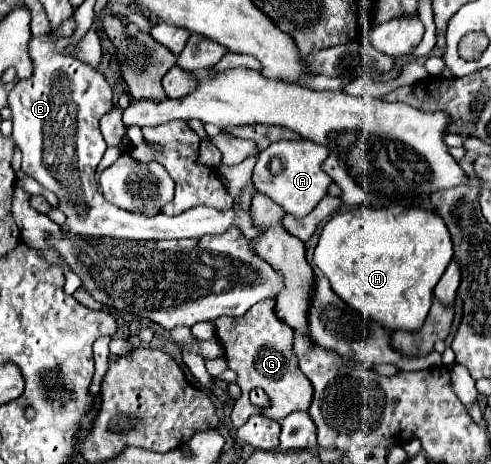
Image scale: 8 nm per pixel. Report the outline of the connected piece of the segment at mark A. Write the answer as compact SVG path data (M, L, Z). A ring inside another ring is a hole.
M308 138L278 140L258 154L252 178L254 186L262 194L270 196L276 204L280 204L284 212L292 214L294 218L304 218L328 194L328 186L332 184L332 178L322 170L326 156L328 156L326 146L312 142Z

